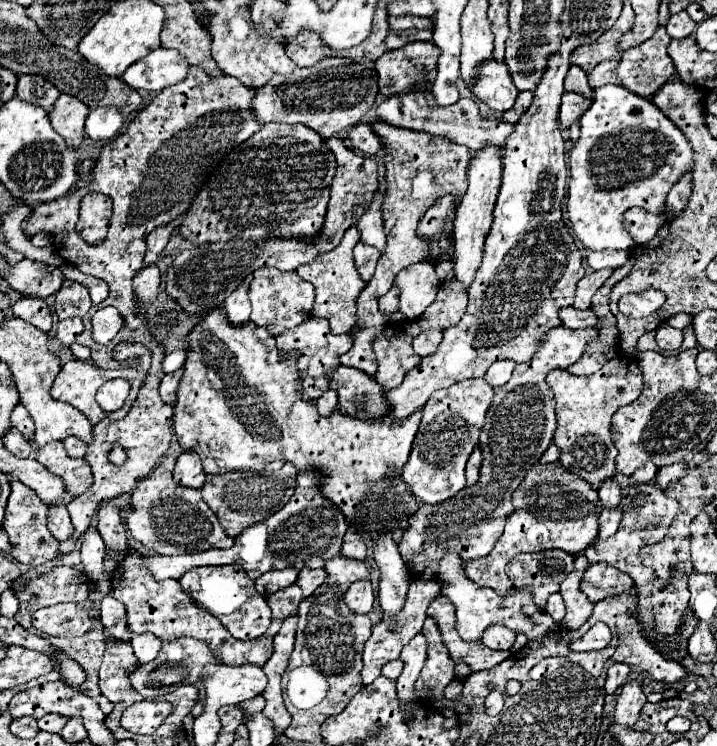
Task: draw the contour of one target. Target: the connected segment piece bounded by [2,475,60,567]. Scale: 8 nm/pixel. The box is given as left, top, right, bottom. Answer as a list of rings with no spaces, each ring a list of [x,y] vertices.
[[[10,475],[10,487],[12,487],[12,493],[10,493],[10,499],[8,499],[6,517],[4,517],[4,525],[2,525],[2,529],[8,533],[8,539],[12,543],[10,555],[24,565],[40,567],[40,565],[56,559],[58,557],[58,547],[60,547],[60,543],[52,537],[52,533],[46,527],[48,507],[44,507],[44,503],[38,499],[38,495],[30,487],[20,483],[12,475]]]

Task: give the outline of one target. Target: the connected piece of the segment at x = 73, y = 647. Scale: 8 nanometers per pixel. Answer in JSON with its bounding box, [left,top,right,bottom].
[46,625,112,713]

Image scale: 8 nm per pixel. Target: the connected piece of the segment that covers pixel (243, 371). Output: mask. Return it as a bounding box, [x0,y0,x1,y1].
[174,307,422,543]

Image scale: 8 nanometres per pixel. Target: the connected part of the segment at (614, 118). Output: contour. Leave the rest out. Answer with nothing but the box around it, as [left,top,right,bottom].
[568,85,694,249]

